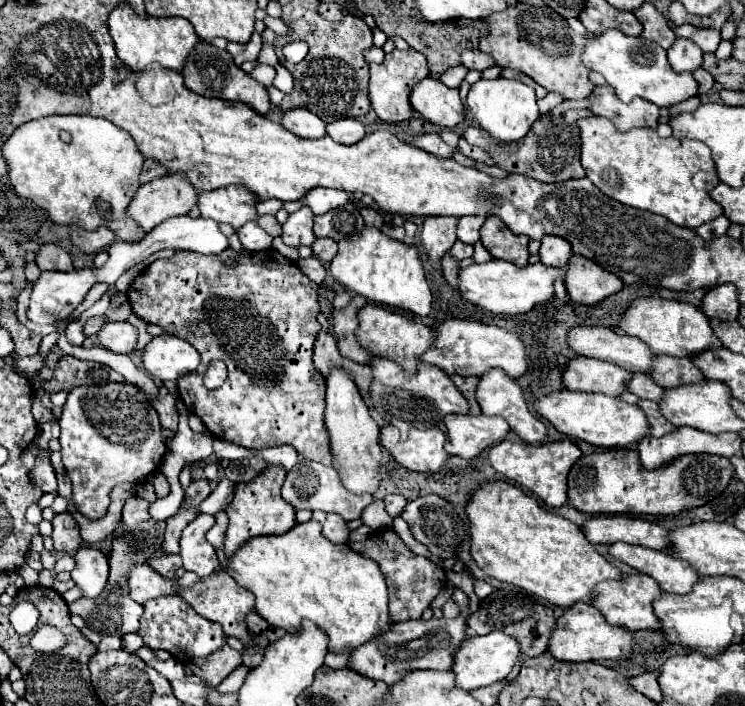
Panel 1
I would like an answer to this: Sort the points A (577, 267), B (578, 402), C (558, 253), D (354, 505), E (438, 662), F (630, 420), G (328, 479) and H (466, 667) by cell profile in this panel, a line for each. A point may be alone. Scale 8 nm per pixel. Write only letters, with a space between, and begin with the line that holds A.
A
B F
C
D G
E
H

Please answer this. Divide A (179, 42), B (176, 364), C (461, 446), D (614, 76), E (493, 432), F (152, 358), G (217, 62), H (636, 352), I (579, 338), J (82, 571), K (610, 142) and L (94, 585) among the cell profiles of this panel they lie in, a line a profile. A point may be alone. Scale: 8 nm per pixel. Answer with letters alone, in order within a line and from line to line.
A
B F
C E
D
G
H I
J L
K

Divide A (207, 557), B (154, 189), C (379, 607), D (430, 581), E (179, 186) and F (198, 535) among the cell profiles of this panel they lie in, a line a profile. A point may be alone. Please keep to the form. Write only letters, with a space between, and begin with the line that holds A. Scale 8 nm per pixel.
A F
B E
C
D

